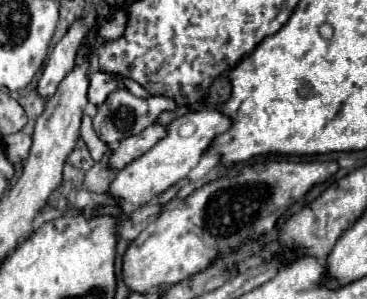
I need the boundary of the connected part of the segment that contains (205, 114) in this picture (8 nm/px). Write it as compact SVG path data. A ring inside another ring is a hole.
M203 108L175 118L167 126L167 136L161 138L161 142L157 142L149 152L135 158L117 172L117 178L109 186L109 194L133 204L147 204L153 196L165 192L169 186L183 180L189 174L189 170L197 166L201 156L209 150L215 136L229 130L229 126L231 118L217 108Z

